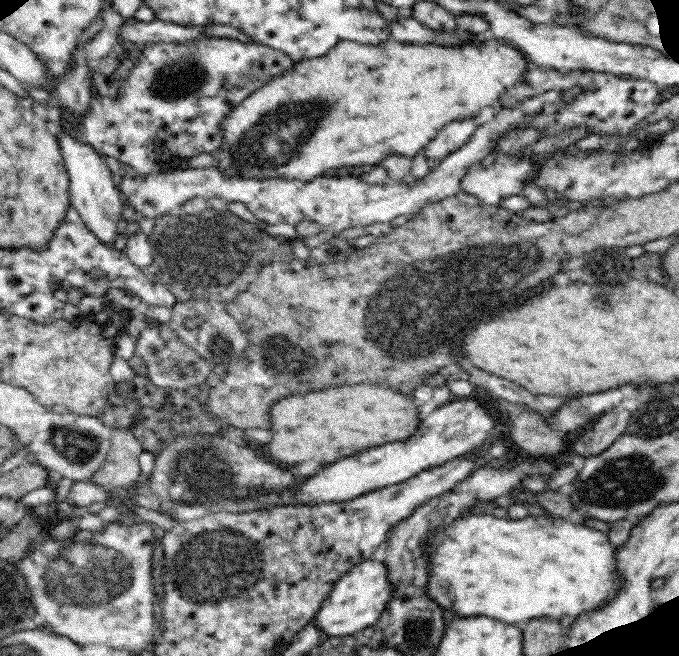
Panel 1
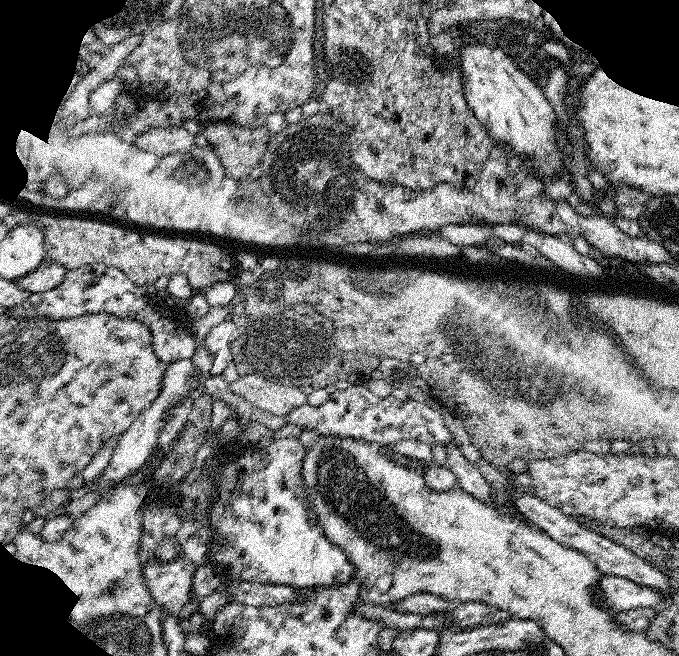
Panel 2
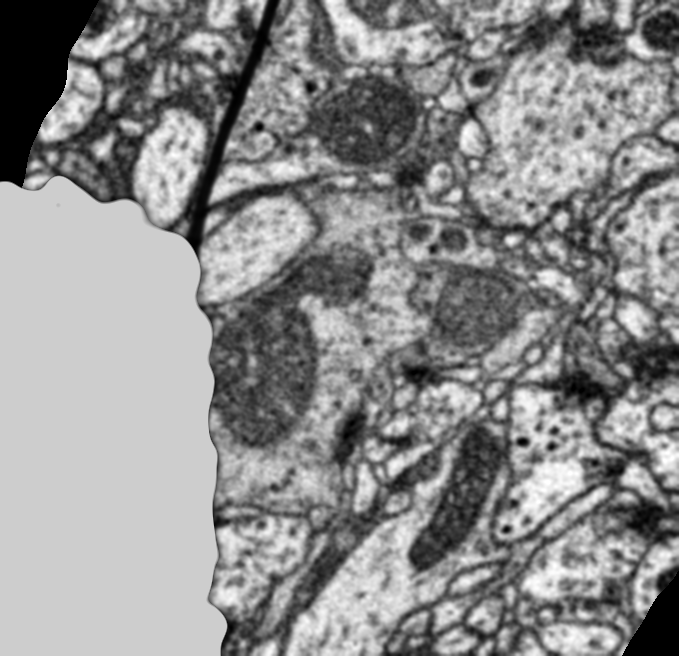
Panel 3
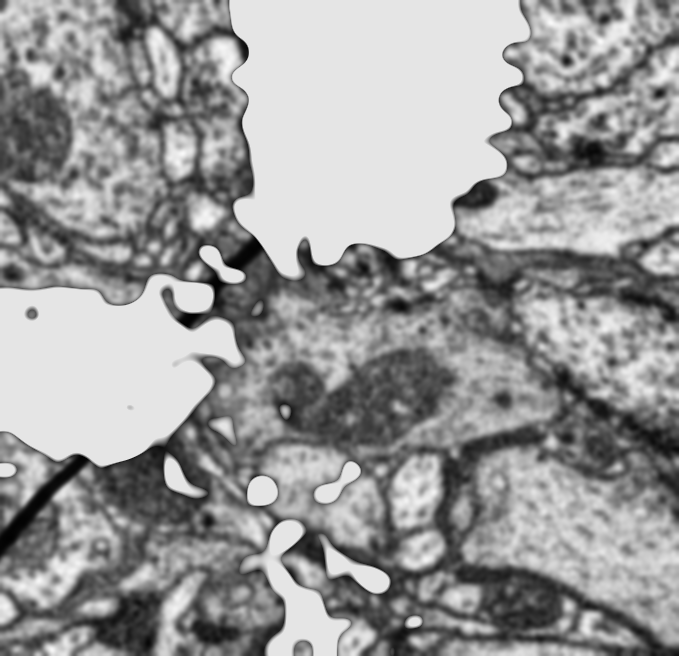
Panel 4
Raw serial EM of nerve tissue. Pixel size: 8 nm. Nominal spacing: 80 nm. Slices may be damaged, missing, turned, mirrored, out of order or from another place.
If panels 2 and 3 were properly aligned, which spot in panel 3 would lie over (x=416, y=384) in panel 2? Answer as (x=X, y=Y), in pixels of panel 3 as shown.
(x=369, y=403)

